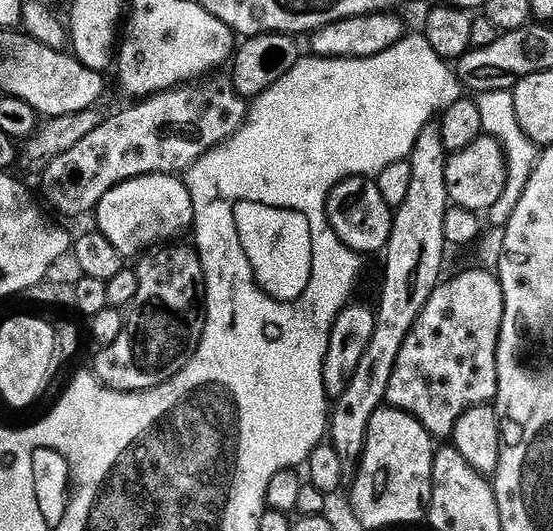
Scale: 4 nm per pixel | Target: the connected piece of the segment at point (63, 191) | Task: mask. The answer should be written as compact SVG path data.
M211 73L131 104L115 115L107 114L98 128L41 172L42 191L60 214L91 214L104 193L129 179L184 173L204 153L232 138L248 110L247 100L236 93L226 73Z

